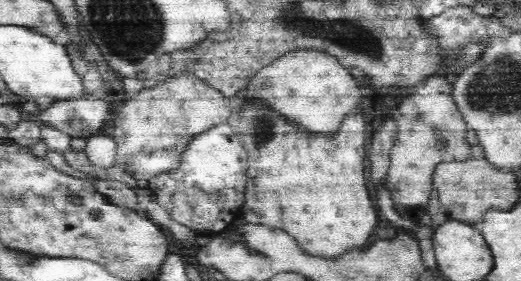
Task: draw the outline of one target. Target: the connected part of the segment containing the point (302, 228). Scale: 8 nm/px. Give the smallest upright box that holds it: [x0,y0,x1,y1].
[232,90,376,256]

